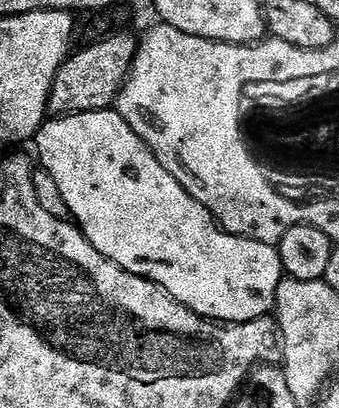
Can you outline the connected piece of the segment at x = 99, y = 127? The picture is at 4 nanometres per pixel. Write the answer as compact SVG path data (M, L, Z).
M115 109L53 117L40 127L34 145L40 153L39 165L54 176L54 184L62 191L71 221L102 256L134 276L148 278L174 300L214 322L249 322L267 318L275 311L276 290L286 278L279 249L224 230L212 213L162 168L152 149Z

